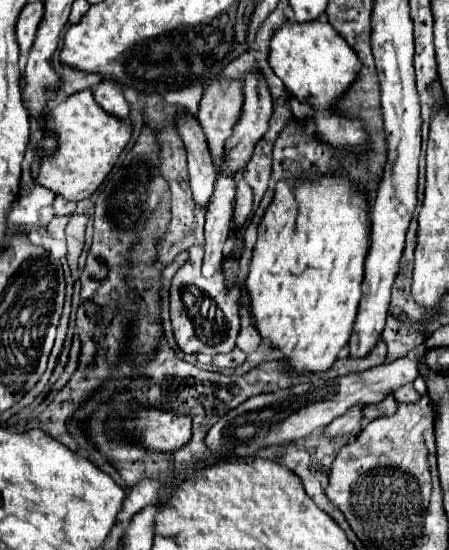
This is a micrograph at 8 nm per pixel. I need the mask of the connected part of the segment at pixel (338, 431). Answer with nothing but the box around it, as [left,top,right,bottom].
[322,405,362,437]

